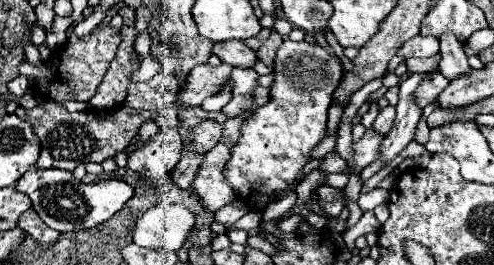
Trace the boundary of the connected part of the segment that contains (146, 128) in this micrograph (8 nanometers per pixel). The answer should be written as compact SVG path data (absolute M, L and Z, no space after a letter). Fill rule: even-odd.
M153 120L144 122L138 130L138 134L141 136L141 140L136 146L125 148L124 151L126 152L127 156L130 156L133 152L141 149L158 131L159 127Z

